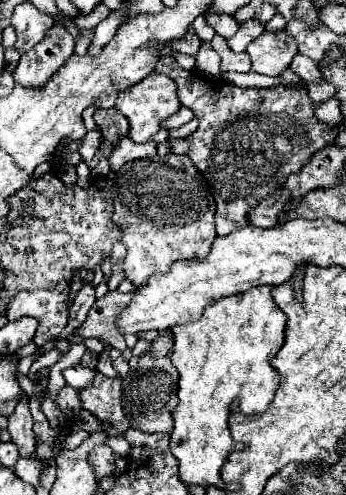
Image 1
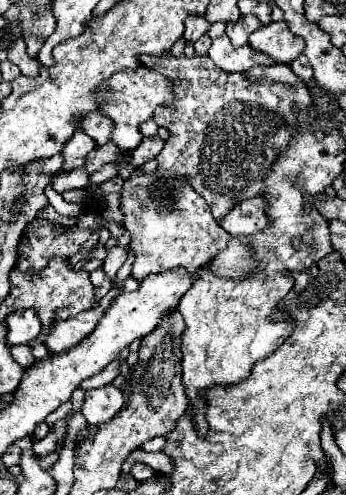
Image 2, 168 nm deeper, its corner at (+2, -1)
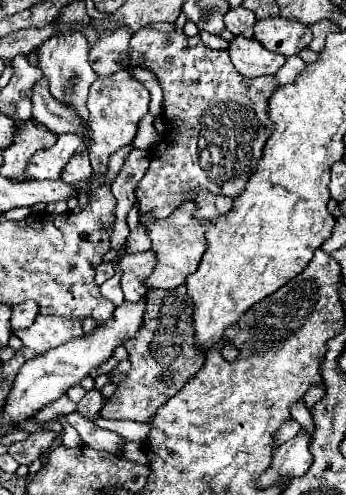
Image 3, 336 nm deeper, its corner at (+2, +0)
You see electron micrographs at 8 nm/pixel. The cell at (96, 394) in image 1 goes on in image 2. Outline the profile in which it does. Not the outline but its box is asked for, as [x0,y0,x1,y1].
[81,385,125,423]

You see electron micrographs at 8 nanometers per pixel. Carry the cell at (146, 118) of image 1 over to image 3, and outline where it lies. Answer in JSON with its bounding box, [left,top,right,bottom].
[89,70,151,176]

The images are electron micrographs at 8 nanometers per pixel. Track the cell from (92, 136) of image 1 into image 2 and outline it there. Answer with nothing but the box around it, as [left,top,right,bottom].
[61,131,95,173]

